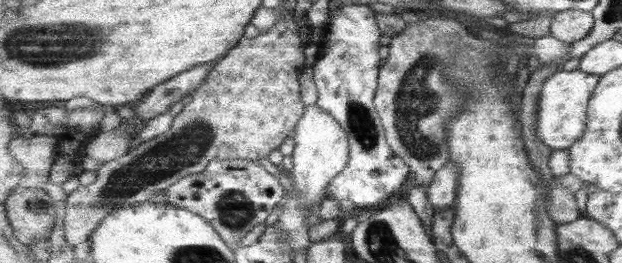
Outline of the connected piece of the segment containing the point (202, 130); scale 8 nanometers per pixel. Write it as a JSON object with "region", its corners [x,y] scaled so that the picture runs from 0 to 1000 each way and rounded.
{"region":[[[465,65],[460,80],[442,84],[441,95],[426,125],[420,125],[407,144],[391,144],[386,152],[386,163],[371,194],[365,213],[360,213],[359,224],[352,224],[342,270],[338,281],[338,297],[326,312],[317,346],[307,357],[307,384],[294,403],[294,422],[285,445],[280,449],[277,490],[270,506],[260,510],[249,532],[240,532],[240,540],[228,540],[217,567],[211,567],[207,586],[203,593],[195,593],[186,608],[178,608],[175,616],[164,620],[154,650],[156,673],[151,696],[138,707],[127,707],[121,719],[113,741],[108,745],[106,764],[106,814],[105,840],[101,852],[103,886],[106,909],[111,916],[111,932],[116,939],[124,935],[124,928],[133,928],[133,920],[141,924],[145,897],[150,890],[156,867],[161,863],[161,848],[182,810],[182,798],[188,798],[188,787],[203,787],[211,783],[220,772],[228,772],[230,764],[243,760],[244,745],[249,745],[248,730],[265,726],[272,711],[277,711],[278,700],[288,692],[293,677],[304,669],[307,662],[320,662],[326,654],[333,635],[334,620],[352,608],[368,608],[378,601],[391,601],[394,608],[410,608],[415,612],[420,601],[431,601],[439,574],[445,574],[458,544],[458,532],[463,529],[465,502],[476,494],[476,479],[484,452],[487,452],[487,433],[490,430],[492,399],[487,392],[484,361],[484,281],[487,278],[490,251],[490,205],[487,205],[489,179],[495,167],[487,163],[487,137],[484,137],[484,114],[481,114],[481,91],[477,76],[471,65]]]}

